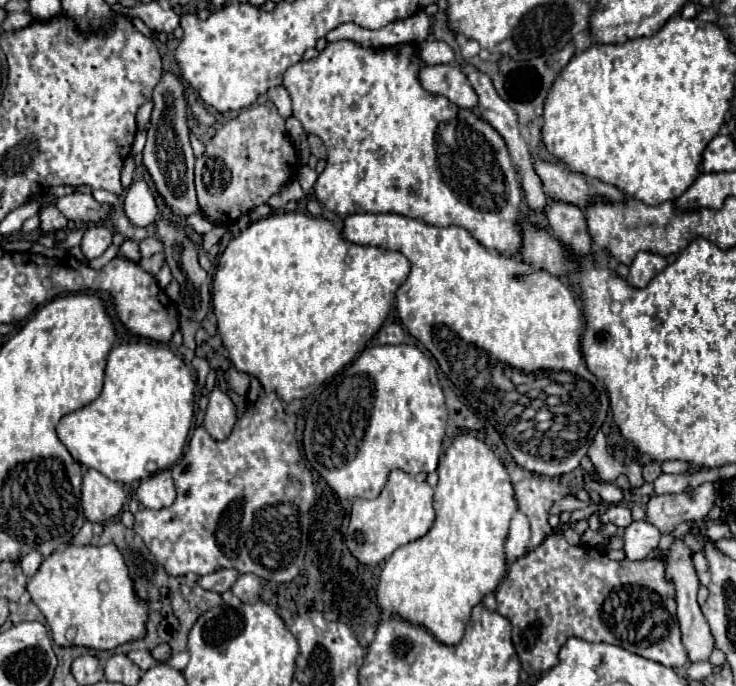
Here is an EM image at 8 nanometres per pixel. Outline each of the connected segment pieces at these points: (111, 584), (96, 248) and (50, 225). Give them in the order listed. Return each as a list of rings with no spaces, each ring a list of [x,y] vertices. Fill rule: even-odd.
[[[68,546],[52,552],[28,580],[32,602],[42,610],[52,638],[60,646],[88,646],[112,650],[146,632],[146,604],[134,596],[122,554],[108,546]]]
[[[90,226],[86,232],[84,232],[84,238],[80,242],[80,248],[82,248],[82,254],[92,260],[92,258],[98,258],[104,254],[104,250],[112,244],[112,232],[104,226]]]
[[[52,204],[50,206],[44,206],[40,210],[40,228],[44,232],[58,232],[62,230],[66,224],[68,224],[68,218],[64,218],[62,212],[58,212],[58,208],[54,208]]]

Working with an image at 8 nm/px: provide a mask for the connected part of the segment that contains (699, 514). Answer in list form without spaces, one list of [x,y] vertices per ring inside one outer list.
[[[700,484],[690,492],[670,496],[650,496],[646,504],[646,522],[654,524],[662,534],[672,534],[674,526],[704,518],[720,490],[716,484]]]

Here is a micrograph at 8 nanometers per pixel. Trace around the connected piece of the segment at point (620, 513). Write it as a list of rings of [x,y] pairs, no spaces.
[[[620,504],[610,506],[610,508],[608,508],[600,518],[602,518],[604,524],[612,522],[612,524],[616,524],[616,526],[624,526],[624,528],[632,522],[632,518],[630,518],[630,510],[624,508],[624,506],[620,506]]]

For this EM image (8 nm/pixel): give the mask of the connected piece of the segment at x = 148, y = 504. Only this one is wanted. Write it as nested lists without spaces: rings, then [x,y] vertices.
[[[162,470],[150,476],[148,480],[140,482],[140,486],[136,488],[136,498],[140,500],[144,508],[152,508],[152,510],[170,506],[176,498],[176,488],[174,488],[174,480],[170,472]]]

